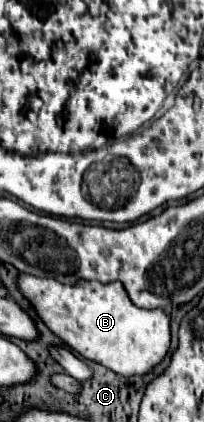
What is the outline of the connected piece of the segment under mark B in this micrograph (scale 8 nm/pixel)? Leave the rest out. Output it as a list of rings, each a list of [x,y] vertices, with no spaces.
[[[32,275],[18,277],[20,291],[34,303],[42,321],[64,343],[76,349],[82,357],[96,361],[118,375],[146,375],[160,365],[170,349],[170,317],[162,311],[144,311],[128,303],[122,283],[90,283],[80,281],[74,287],[56,279],[40,279]]]

